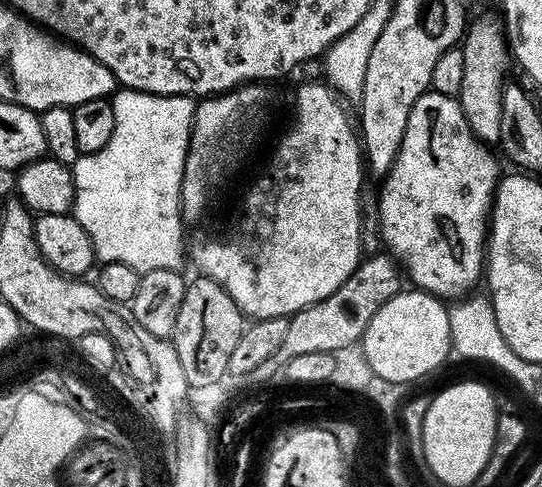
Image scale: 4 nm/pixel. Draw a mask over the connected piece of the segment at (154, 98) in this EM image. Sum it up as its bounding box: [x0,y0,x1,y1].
[73,88,196,274]

